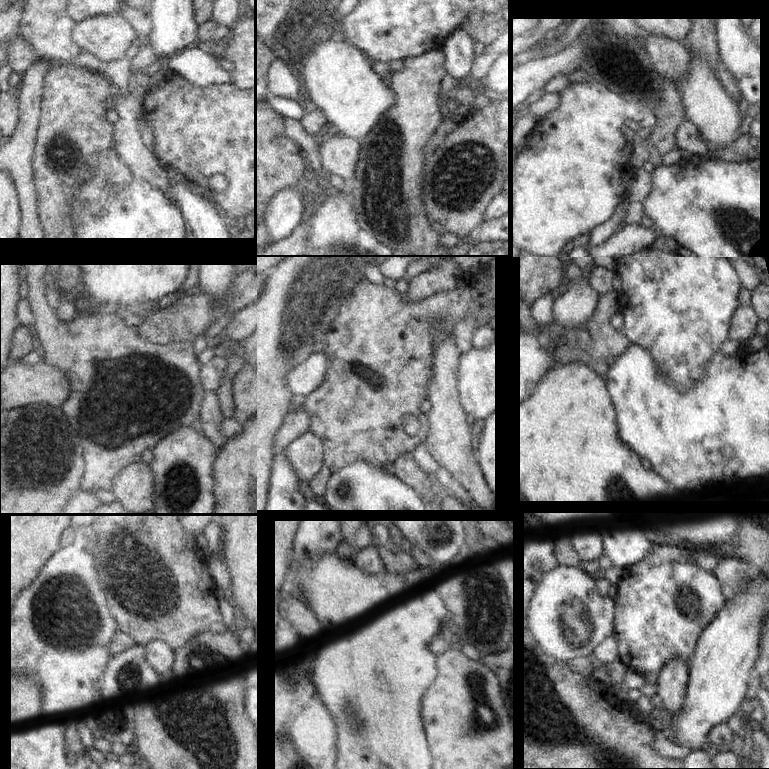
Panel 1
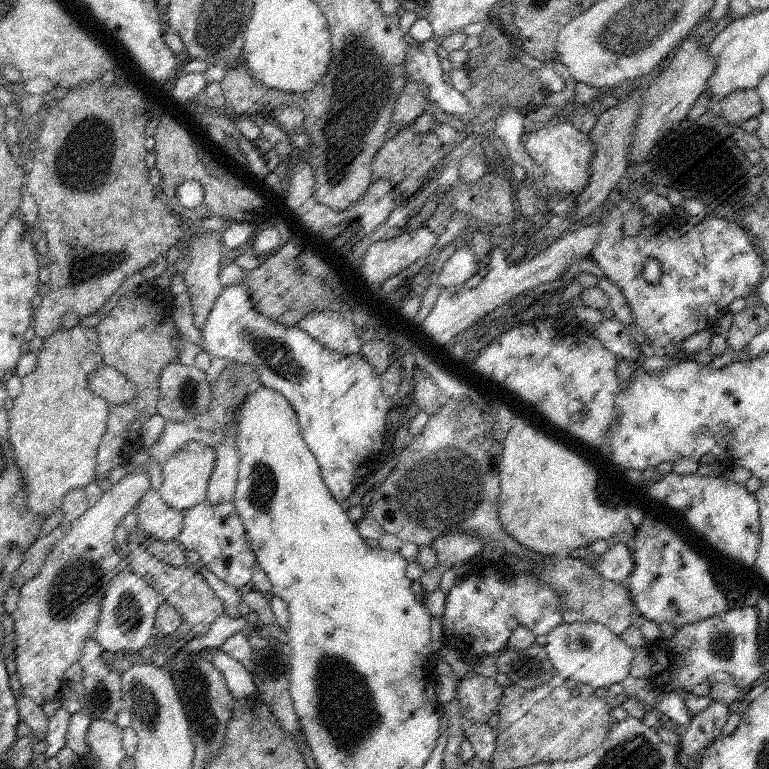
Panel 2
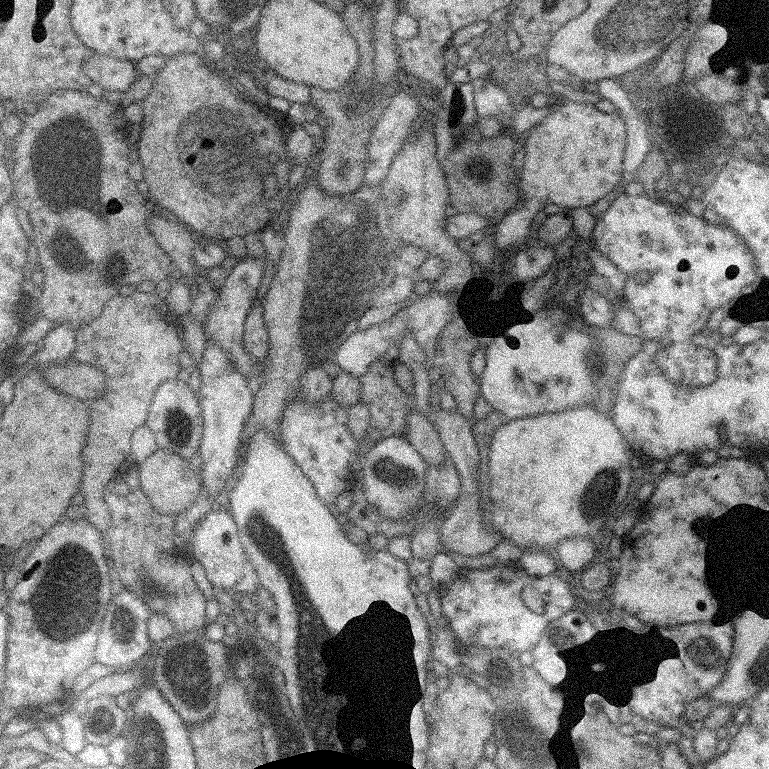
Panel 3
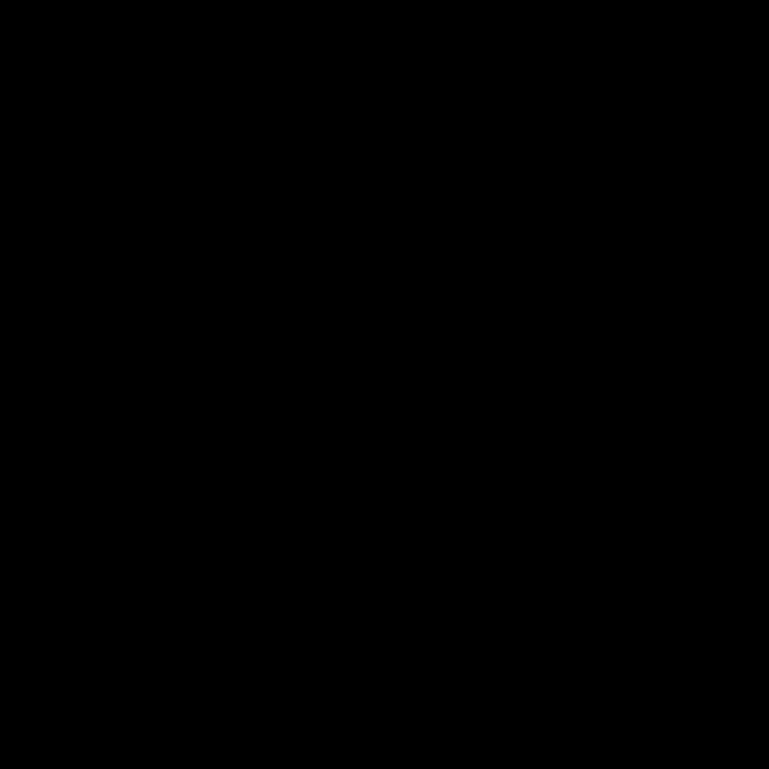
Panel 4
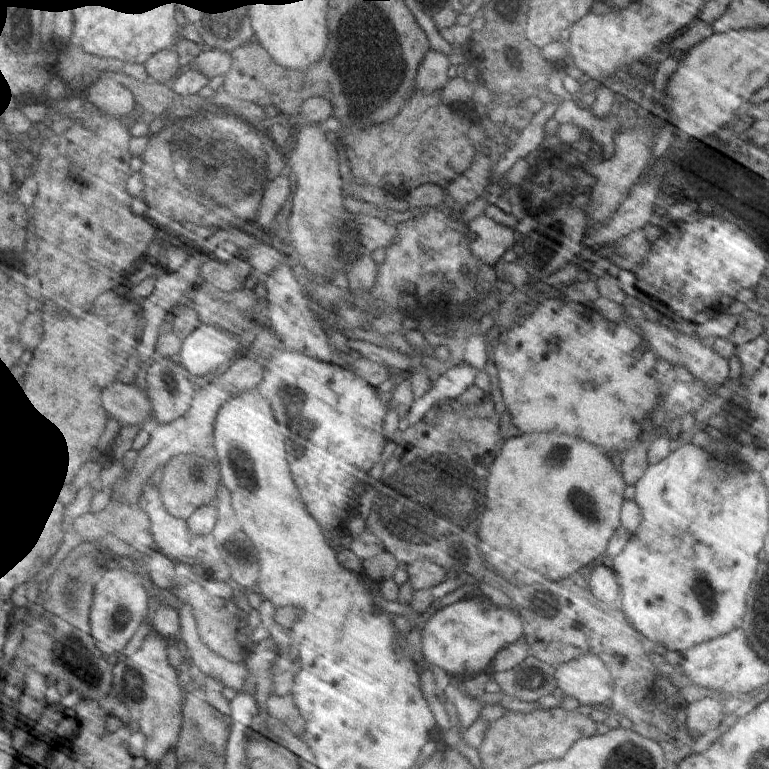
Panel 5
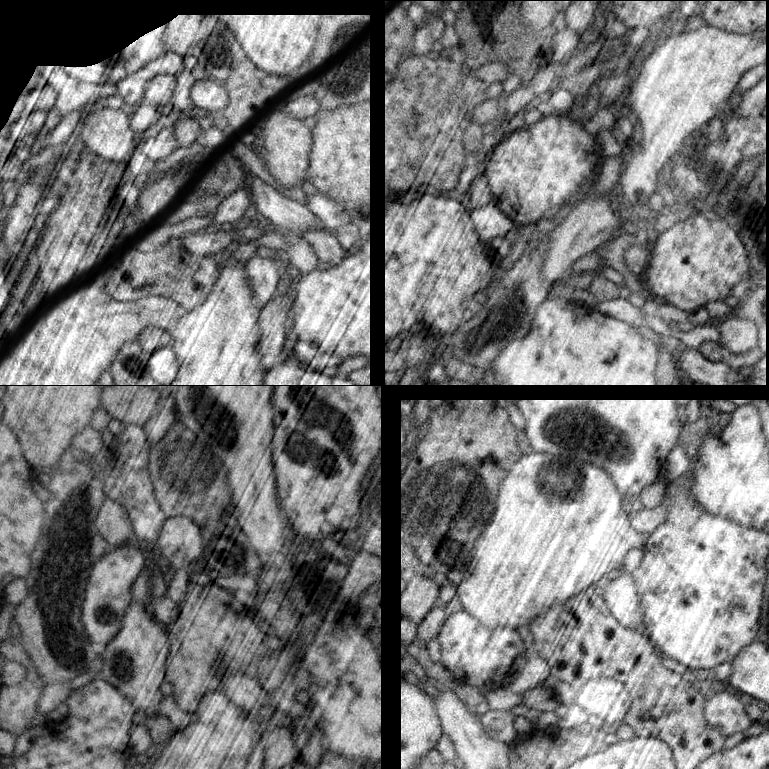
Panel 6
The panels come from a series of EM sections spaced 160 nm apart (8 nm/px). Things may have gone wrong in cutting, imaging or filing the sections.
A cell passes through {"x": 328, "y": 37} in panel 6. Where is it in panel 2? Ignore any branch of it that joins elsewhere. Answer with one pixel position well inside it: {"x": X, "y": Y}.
{"x": 350, "y": 112}

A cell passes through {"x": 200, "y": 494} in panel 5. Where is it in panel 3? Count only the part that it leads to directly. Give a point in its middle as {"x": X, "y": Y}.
{"x": 173, "y": 485}

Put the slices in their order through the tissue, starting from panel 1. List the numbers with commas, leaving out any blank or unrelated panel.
1, 3, 2, 5, 6

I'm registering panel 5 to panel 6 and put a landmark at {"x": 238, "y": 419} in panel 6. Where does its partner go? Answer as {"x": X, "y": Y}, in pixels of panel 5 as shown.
{"x": 251, "y": 427}

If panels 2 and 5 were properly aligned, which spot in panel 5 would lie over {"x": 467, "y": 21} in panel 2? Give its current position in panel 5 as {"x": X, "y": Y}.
{"x": 473, "y": 14}

